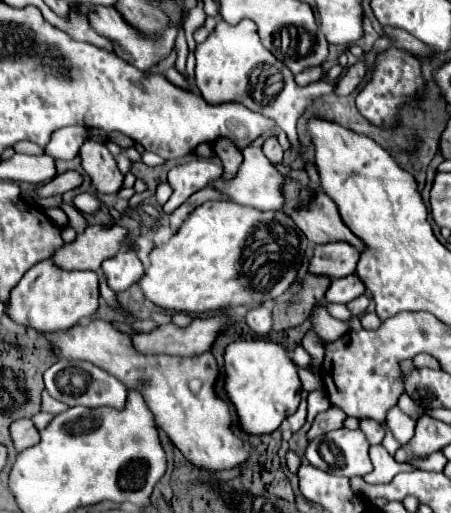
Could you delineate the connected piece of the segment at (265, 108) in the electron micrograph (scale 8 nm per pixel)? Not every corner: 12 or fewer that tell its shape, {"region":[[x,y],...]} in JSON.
{"region":[[224,19],[196,47],[210,105],[276,121],[302,157],[298,113],[336,85],[306,87],[258,39]]}

